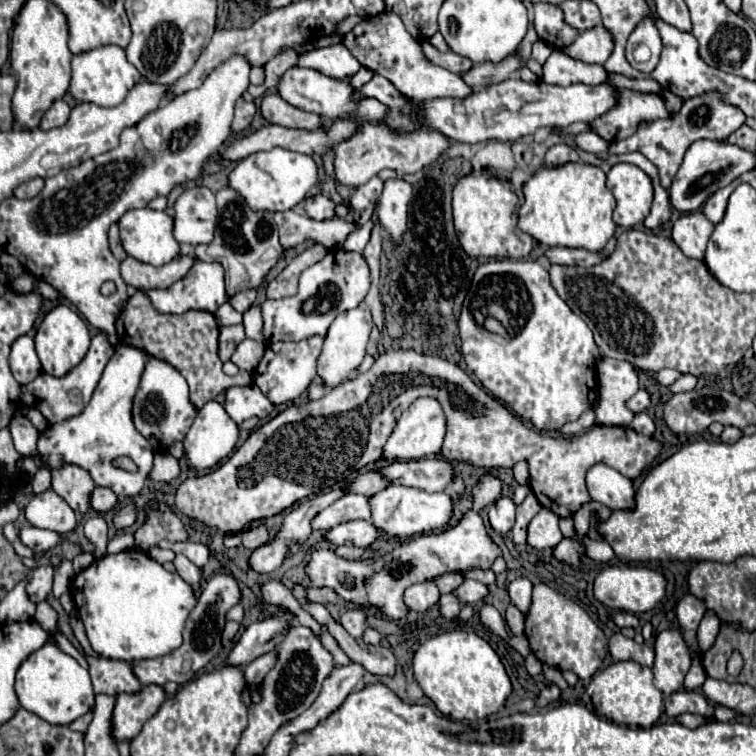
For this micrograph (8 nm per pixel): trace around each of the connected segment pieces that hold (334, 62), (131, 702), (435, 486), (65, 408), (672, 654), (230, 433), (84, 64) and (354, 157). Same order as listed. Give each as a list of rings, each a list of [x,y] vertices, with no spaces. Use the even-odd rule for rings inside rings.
[[[342,43],[332,47],[322,47],[322,49],[316,47],[312,51],[300,53],[298,65],[316,69],[334,79],[350,79],[360,69],[360,63],[356,61],[356,57]]]
[[[146,685],[138,693],[120,693],[114,707],[114,737],[116,741],[134,739],[142,725],[164,703],[166,693],[160,685]]]
[[[442,457],[392,461],[376,471],[394,485],[416,487],[428,493],[446,491],[456,475],[454,465]]]
[[[98,333],[92,337],[92,343],[90,343],[90,349],[86,353],[86,357],[74,367],[70,369],[70,373],[66,373],[66,377],[50,377],[48,373],[42,373],[38,381],[30,383],[28,389],[38,397],[38,403],[36,403],[36,409],[54,425],[54,423],[62,423],[66,419],[72,419],[76,415],[80,415],[84,411],[84,407],[88,405],[100,377],[102,377],[102,371],[106,367],[106,363],[110,361],[110,357],[114,355],[114,347],[110,345],[108,341],[108,335],[106,333]]]
[[[676,629],[660,631],[654,643],[654,655],[656,655],[652,665],[654,685],[662,693],[674,693],[682,689],[684,675],[688,673],[692,663],[692,653],[682,633]]]
[[[208,401],[204,407],[198,409],[198,415],[184,439],[186,459],[194,469],[210,469],[218,465],[220,459],[226,459],[230,451],[236,447],[238,441],[238,425],[230,419],[224,405],[218,401]]]
[[[102,45],[84,53],[78,53],[72,57],[72,81],[70,81],[70,93],[78,103],[90,101],[102,107],[114,107],[118,105],[126,93],[140,81],[138,69],[128,63],[126,53],[118,45]]]
[[[366,123],[362,129],[348,141],[342,141],[336,147],[334,157],[334,179],[346,187],[360,187],[378,175],[382,169],[394,169],[396,173],[418,173],[422,167],[434,163],[452,141],[438,131],[414,131],[406,135],[396,135],[390,127],[378,123]]]

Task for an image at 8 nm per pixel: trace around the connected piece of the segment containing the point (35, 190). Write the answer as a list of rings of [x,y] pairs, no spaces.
[[[36,177],[32,181],[26,181],[22,185],[18,185],[14,189],[14,197],[18,199],[30,199],[30,197],[36,197],[40,191],[42,191],[42,185],[44,185],[44,179],[42,177]]]

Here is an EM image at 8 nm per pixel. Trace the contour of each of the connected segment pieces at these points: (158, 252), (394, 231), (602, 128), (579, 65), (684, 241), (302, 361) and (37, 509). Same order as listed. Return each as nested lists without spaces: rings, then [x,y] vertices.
[[[148,207],[126,211],[122,215],[122,219],[118,221],[118,225],[120,225],[120,239],[122,239],[122,245],[124,245],[126,253],[130,257],[134,257],[134,259],[138,259],[142,263],[154,265],[154,267],[170,263],[180,253],[180,245],[172,237],[172,221],[174,219],[168,213],[154,211],[154,209],[148,209]]]
[[[396,177],[384,183],[376,215],[380,225],[390,233],[396,245],[400,245],[402,235],[406,231],[410,199],[412,199],[412,187],[404,179]]]
[[[620,89],[618,105],[592,121],[590,127],[606,141],[618,141],[630,137],[630,133],[634,133],[642,121],[656,121],[666,117],[670,117],[670,113],[666,111],[660,95]]]
[[[554,49],[552,55],[542,65],[542,81],[548,85],[598,85],[606,81],[608,75],[604,73],[602,65],[590,65],[578,59],[572,59],[560,49]]]
[[[694,211],[676,219],[672,229],[672,241],[680,247],[686,257],[704,259],[708,239],[714,231],[714,223],[710,223],[704,213]]]
[[[314,335],[300,343],[284,343],[284,341],[270,343],[264,351],[262,361],[258,363],[258,367],[252,373],[254,383],[272,399],[274,405],[286,405],[286,403],[294,401],[300,393],[304,393],[308,389],[308,385],[316,377],[316,361],[320,357],[322,343],[324,343],[324,337],[320,337],[320,335]]]
[[[52,489],[34,495],[26,505],[26,519],[40,529],[50,529],[56,533],[70,533],[76,527],[76,517],[70,505],[58,497]]]

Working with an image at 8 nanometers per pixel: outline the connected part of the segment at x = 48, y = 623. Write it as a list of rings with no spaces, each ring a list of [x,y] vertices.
[[[42,601],[38,605],[38,611],[36,611],[36,617],[34,617],[42,629],[46,629],[48,633],[54,633],[58,623],[56,623],[56,611],[52,609],[52,605],[48,601]]]

